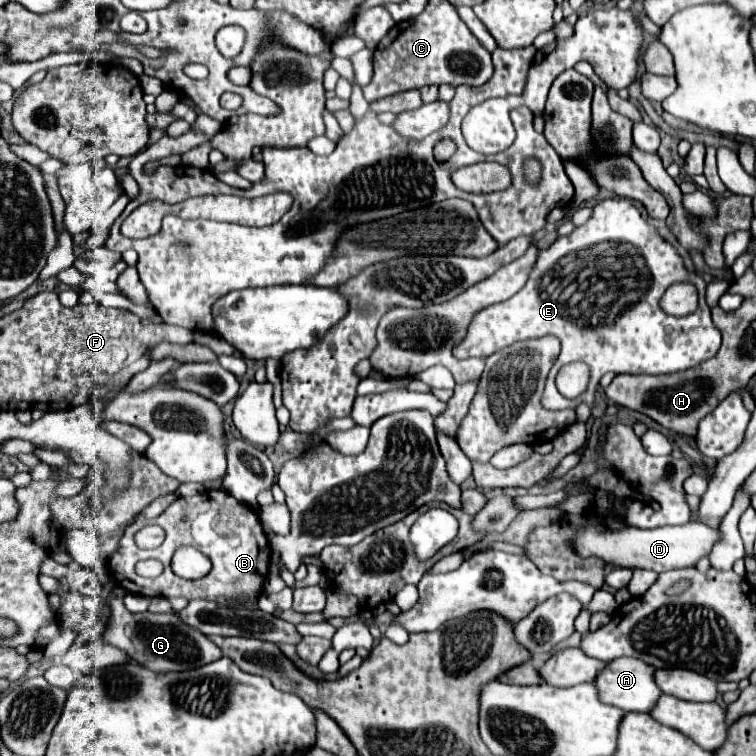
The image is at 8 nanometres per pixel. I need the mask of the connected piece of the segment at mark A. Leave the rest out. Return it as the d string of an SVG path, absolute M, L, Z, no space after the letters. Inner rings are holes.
M620 657L614 659L610 663L606 663L606 667L600 671L600 675L594 679L600 701L620 707L622 711L640 711L640 713L648 713L658 697L660 697L660 689L654 683L654 667L650 667L648 663L642 663L640 659L632 659L632 657Z

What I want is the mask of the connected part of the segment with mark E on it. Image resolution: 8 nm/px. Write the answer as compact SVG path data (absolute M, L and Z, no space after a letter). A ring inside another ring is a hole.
M627 197L598 201L584 225L576 227L566 237L558 237L548 249L540 249L540 259L536 259L528 283L512 299L484 307L484 311L472 317L468 335L456 343L452 353L458 359L488 357L514 341L540 335L558 337L562 353L548 375L542 395L542 405L554 411L576 409L584 401L592 405L598 381L608 371L666 375L686 371L712 359L720 349L720 331L714 327L710 307L704 299L706 283L696 273L684 269L676 249L646 223L640 211ZM574 275L584 277L580 279L582 283L572 283ZM682 281L700 285L700 305L694 313L684 317L666 315L658 301L672 283ZM562 361L582 361L590 367L588 387L574 399L562 397L554 385Z

